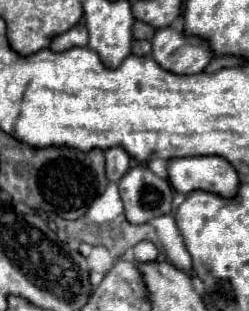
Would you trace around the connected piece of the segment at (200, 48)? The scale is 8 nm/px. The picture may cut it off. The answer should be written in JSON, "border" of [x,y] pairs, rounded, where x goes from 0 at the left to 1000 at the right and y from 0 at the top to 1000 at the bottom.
{"border":[[[667,87],[627,100],[610,125],[610,190],[699,241],[795,241],[851,190],[851,164],[819,125],[731,119],[731,106]]]}

